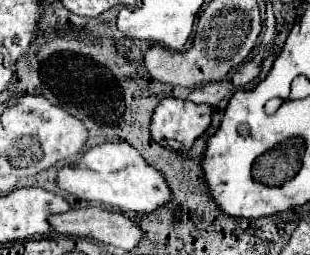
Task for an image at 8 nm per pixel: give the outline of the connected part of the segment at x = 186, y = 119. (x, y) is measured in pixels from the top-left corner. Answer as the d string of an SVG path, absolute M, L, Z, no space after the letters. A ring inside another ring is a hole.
M160 100L150 124L154 140L178 152L188 152L194 142L208 130L214 108L210 104L194 104L190 100Z

